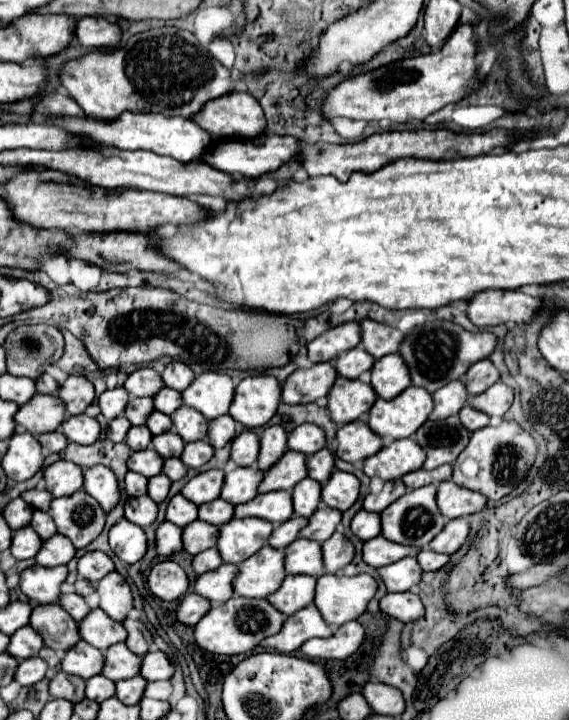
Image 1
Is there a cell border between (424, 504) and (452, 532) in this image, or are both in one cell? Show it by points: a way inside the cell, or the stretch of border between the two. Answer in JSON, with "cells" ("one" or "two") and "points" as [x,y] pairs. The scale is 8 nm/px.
{"cells":"two","points":[[428,548],[431,539],[434,539],[443,530],[446,520]]}

